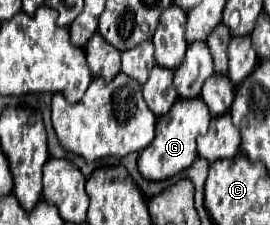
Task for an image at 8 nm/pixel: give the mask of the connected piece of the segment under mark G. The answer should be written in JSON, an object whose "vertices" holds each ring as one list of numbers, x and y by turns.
{"vertices":[[178,98,174,102,174,108,170,108,168,114,160,116,156,122,156,136,154,140,140,152,138,156,138,170,146,180,164,180,180,170,188,168,196,158,196,138,198,134,204,134,210,124,210,110,206,104,202,104,202,98]]}

